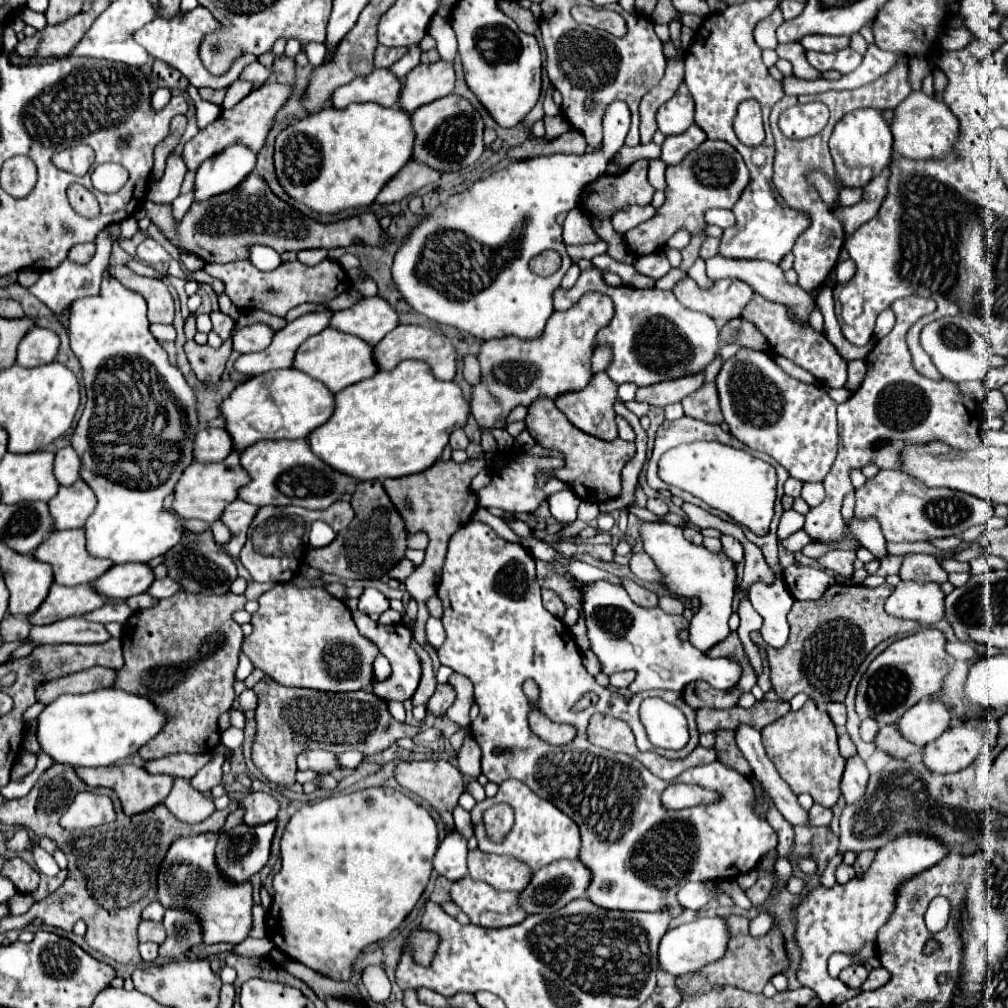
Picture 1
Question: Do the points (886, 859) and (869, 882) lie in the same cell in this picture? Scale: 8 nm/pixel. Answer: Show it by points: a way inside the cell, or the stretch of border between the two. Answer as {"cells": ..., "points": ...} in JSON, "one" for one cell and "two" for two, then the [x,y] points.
{"cells":"one","points":[[872,877]]}

